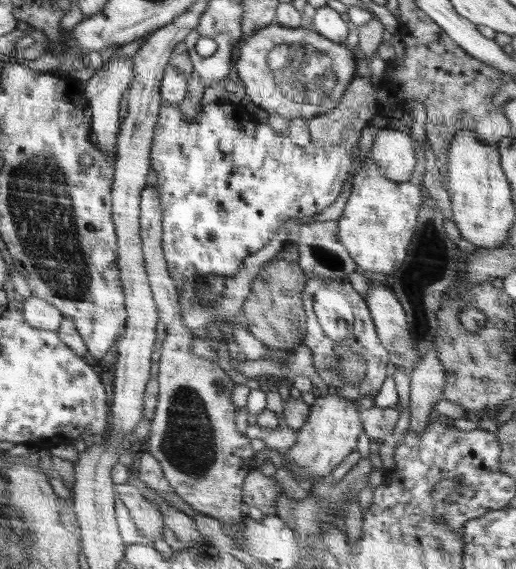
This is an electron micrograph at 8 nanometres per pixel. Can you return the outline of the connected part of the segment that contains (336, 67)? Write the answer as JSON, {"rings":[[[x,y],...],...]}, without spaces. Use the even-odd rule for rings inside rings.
{"rings":[[[270,24],[245,37],[240,57],[234,67],[243,82],[246,95],[268,114],[278,114],[290,121],[327,115],[343,99],[351,86],[356,64],[346,45],[330,41],[306,28]]]}

